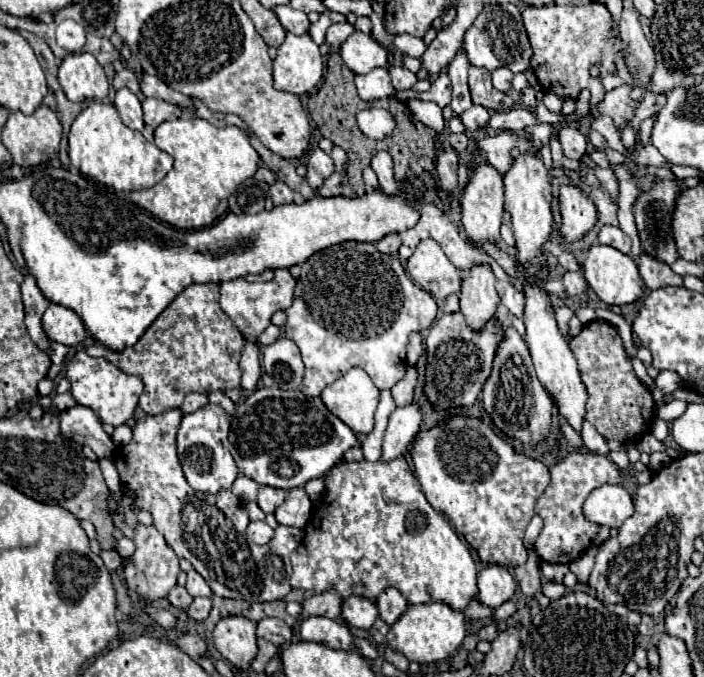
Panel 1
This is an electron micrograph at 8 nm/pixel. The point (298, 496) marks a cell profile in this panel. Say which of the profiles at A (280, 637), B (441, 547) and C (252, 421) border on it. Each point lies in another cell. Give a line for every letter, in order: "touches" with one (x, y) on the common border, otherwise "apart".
A: apart
B: touches (310, 517)
C: touches (295, 488)

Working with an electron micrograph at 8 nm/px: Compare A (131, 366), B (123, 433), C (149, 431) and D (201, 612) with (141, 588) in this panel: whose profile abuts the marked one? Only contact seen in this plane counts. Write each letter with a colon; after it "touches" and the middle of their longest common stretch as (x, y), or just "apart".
A: apart
B: apart
C: touches (166, 541)
D: apart

